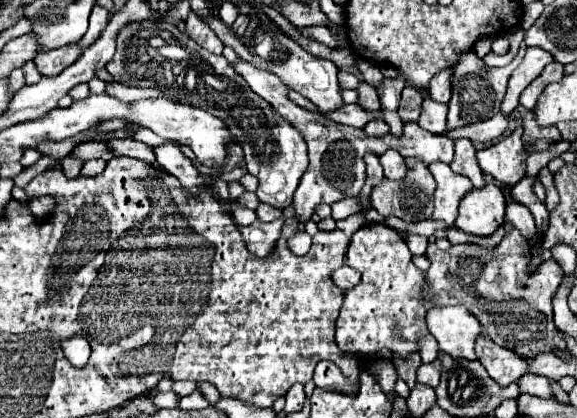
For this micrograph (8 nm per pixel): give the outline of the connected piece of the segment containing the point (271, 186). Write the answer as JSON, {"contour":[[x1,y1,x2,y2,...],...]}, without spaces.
{"contour":[[133,21,117,33,117,51,107,63,107,71,117,83,155,87,179,99,187,97,195,107,223,119,243,147,247,171,259,179,255,191,259,201,277,209,291,205,299,179,309,165,305,141,265,99,249,89,245,79,233,71,223,55,213,55,199,47,171,23]]}

